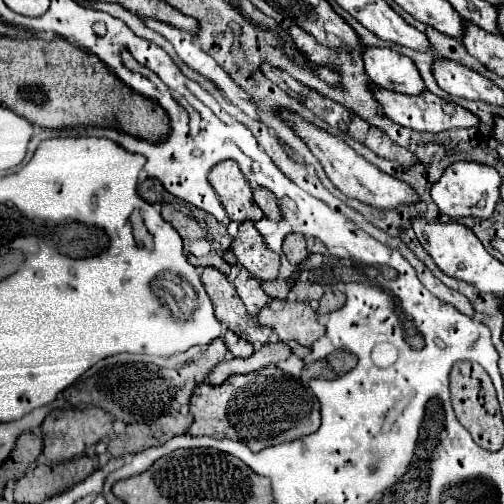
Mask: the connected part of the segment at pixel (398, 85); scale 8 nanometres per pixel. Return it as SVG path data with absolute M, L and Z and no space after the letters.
M367 48L363 52L365 72L379 86L389 92L419 96L425 92L423 78L415 64L391 48Z

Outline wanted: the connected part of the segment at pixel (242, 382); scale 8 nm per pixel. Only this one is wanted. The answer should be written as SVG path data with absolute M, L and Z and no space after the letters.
M267 366L251 374L233 374L221 386L199 384L191 396L189 412L193 414L189 428L193 436L243 440L253 452L307 436L321 426L317 396L309 386L281 372L277 366Z

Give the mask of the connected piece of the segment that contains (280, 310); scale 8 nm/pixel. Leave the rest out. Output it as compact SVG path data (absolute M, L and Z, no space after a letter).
M269 300L263 312L257 314L257 322L273 328L285 344L299 342L301 346L311 346L325 334L325 326L319 322L317 312L305 302Z

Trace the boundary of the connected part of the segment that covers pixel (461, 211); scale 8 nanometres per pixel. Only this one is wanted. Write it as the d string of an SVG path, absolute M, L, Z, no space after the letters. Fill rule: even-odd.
M455 162L443 172L439 182L433 184L431 198L439 206L439 210L451 218L459 216L491 218L499 200L499 188L501 188L501 176L495 168L477 162Z

